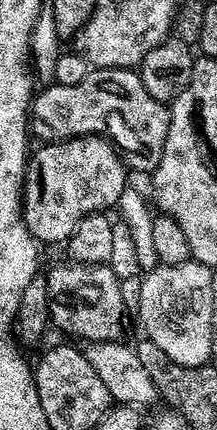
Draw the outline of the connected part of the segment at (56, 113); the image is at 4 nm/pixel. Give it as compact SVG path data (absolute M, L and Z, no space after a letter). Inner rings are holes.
M94 68L80 84L47 85L35 93L28 115L31 135L35 139L42 138L38 140L43 143L65 142L67 138L81 138L88 134L105 135L131 171L146 172L154 171L160 164L169 123L167 103L148 96L141 73L134 68Z

